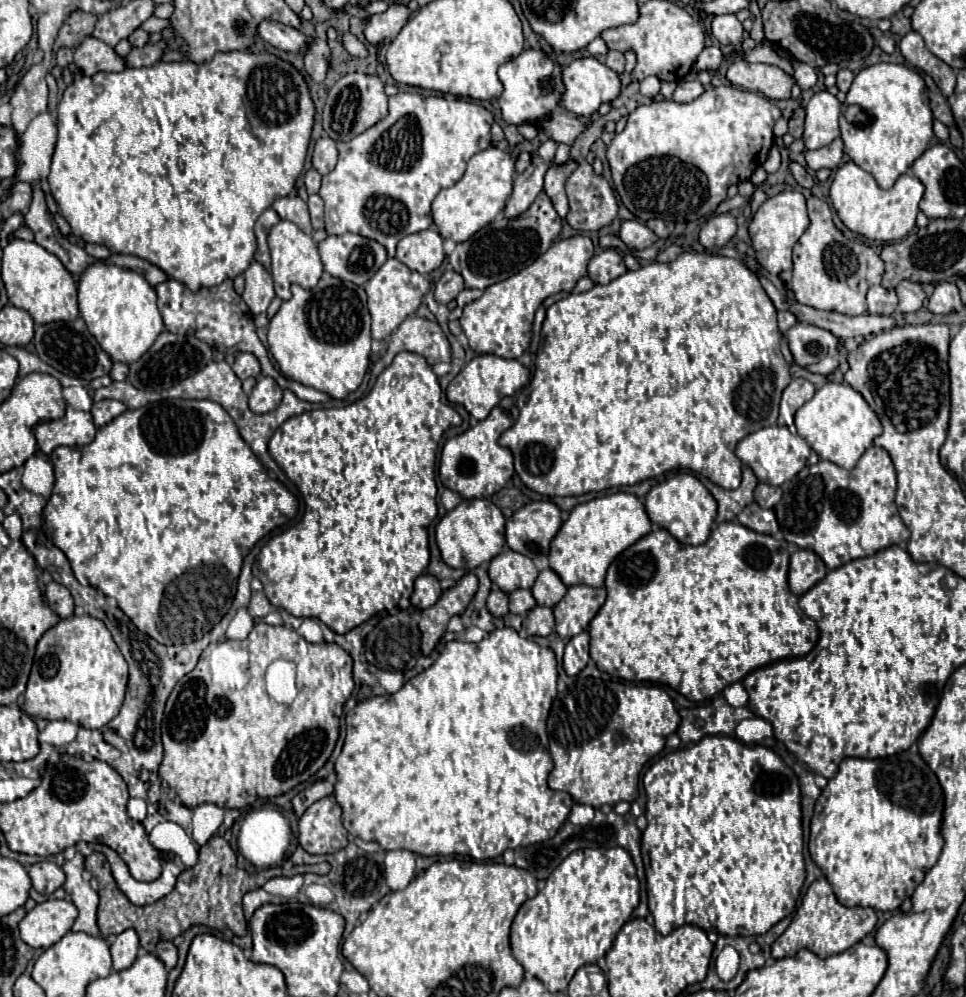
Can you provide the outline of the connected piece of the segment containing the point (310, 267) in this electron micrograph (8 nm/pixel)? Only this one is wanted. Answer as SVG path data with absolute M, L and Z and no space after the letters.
M280 220L276 226L272 226L272 230L268 234L268 246L270 246L270 254L272 254L272 278L274 278L274 288L276 288L278 298L290 300L290 284L294 284L294 282L300 284L302 288L314 288L314 284L318 284L318 280L324 272L324 264L320 260L318 246L310 234L302 232L292 222Z

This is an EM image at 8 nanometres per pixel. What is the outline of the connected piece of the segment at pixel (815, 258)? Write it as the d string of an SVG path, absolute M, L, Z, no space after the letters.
M808 200L810 226L794 246L794 272L792 292L800 304L816 310L832 310L846 316L862 316L866 308L866 292L870 286L880 284L884 274L882 258L864 242L846 238L832 220L832 210L826 200Z

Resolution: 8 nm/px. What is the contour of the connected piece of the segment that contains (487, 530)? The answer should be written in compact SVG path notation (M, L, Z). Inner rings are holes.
M484 498L462 500L454 510L450 510L436 526L436 542L442 552L442 560L452 568L474 570L484 562L490 562L506 544L504 536L504 516L496 504Z

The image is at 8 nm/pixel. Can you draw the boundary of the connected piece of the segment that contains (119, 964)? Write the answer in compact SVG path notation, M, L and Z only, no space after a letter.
M124 930L122 934L118 934L116 942L110 946L110 952L112 952L112 962L114 962L112 968L116 972L120 972L122 968L130 968L130 964L134 964L140 952L138 934L134 930Z

